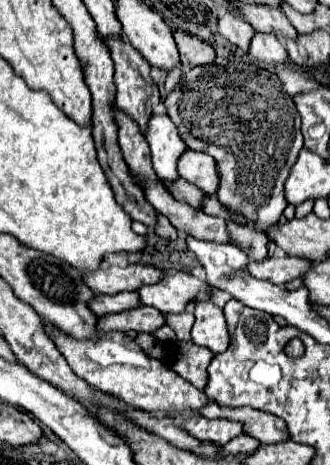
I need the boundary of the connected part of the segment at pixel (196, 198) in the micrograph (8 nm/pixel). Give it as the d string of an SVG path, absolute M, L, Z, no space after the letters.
M176 179L172 181L172 185L168 185L168 181L162 181L162 185L178 199L178 201L184 201L196 209L200 209L200 201L204 199L204 191L198 189L196 185L184 181L184 179Z

